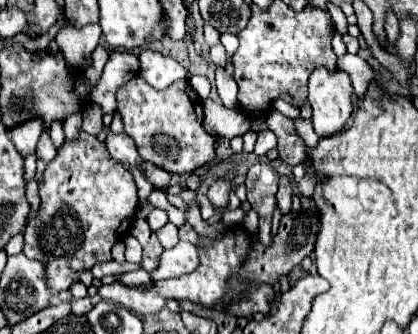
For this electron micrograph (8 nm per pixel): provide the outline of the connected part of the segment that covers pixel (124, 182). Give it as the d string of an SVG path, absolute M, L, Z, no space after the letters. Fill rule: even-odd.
M81 130L81 138L75 142L65 142L63 148L57 152L55 160L47 164L43 184L39 186L39 196L41 196L41 206L37 214L29 220L25 228L25 248L23 252L27 258L39 260L47 268L49 276L49 286L53 294L59 294L61 290L67 290L79 274L67 266L69 258L79 258L85 262L85 268L95 266L97 262L107 262L111 260L111 248L119 238L125 238L129 232L129 226L135 218L137 210L137 184L123 166L119 166L115 160L107 156L105 144L101 144L95 136L87 134Z

